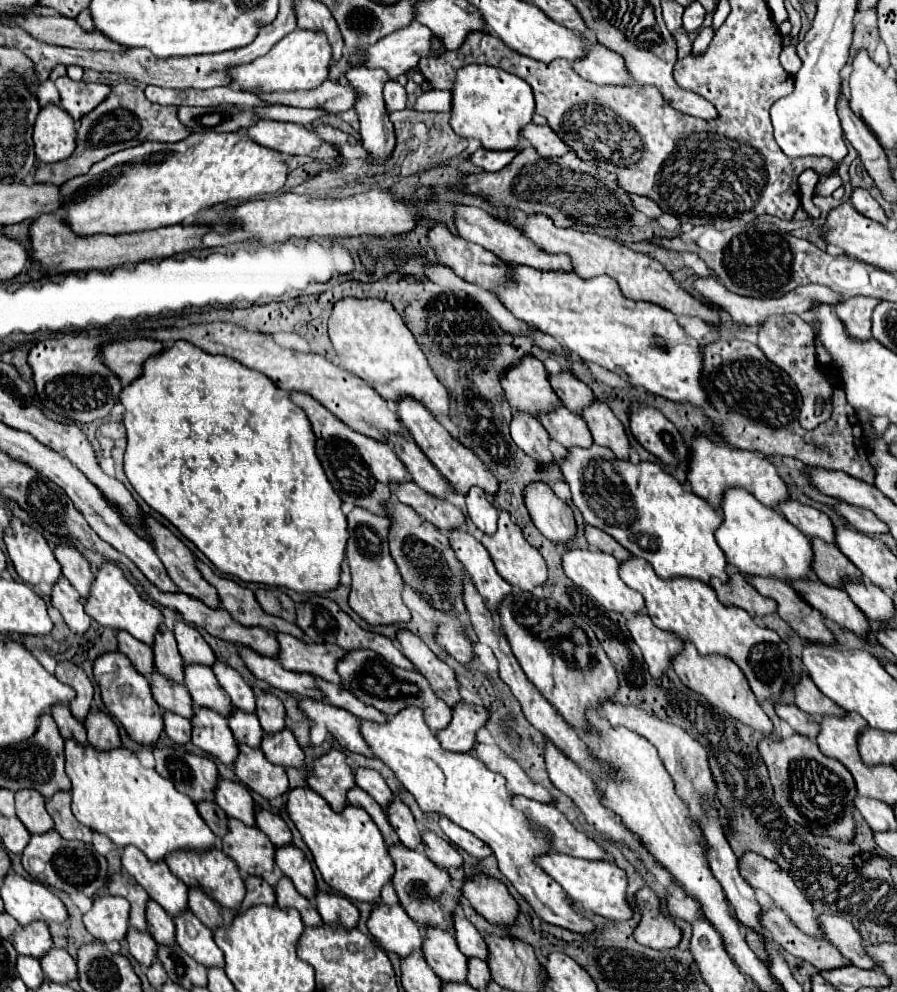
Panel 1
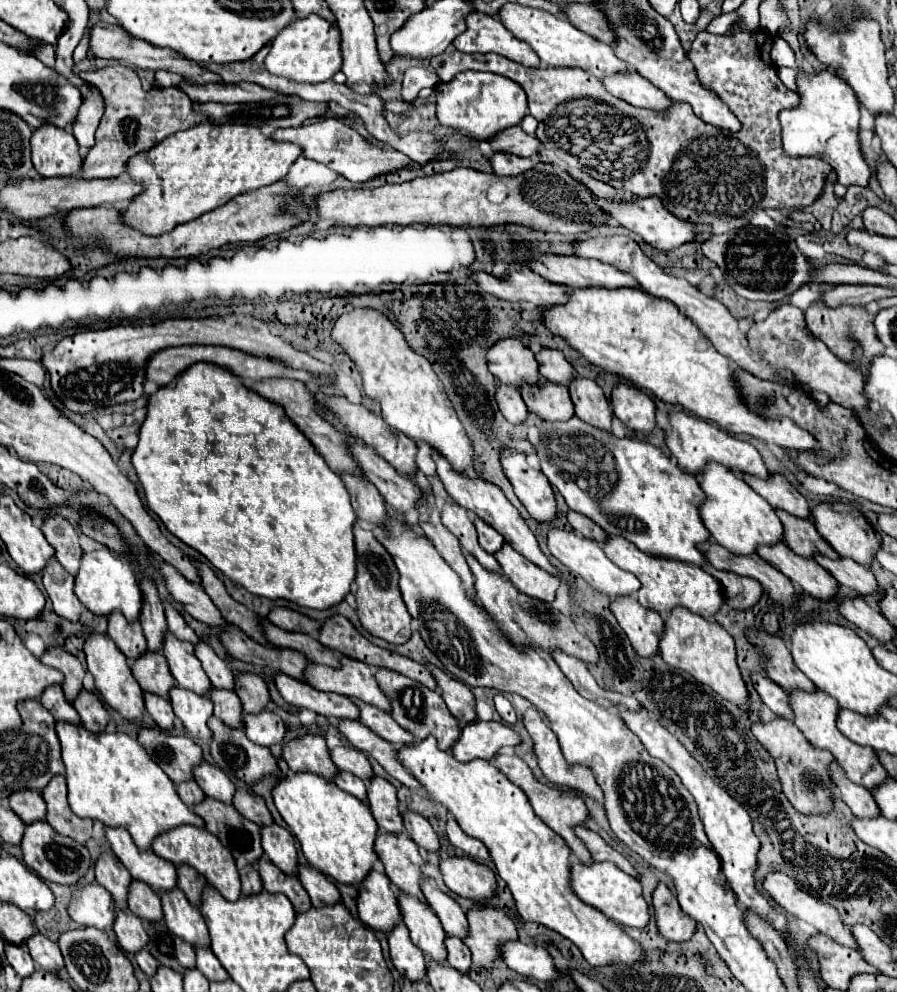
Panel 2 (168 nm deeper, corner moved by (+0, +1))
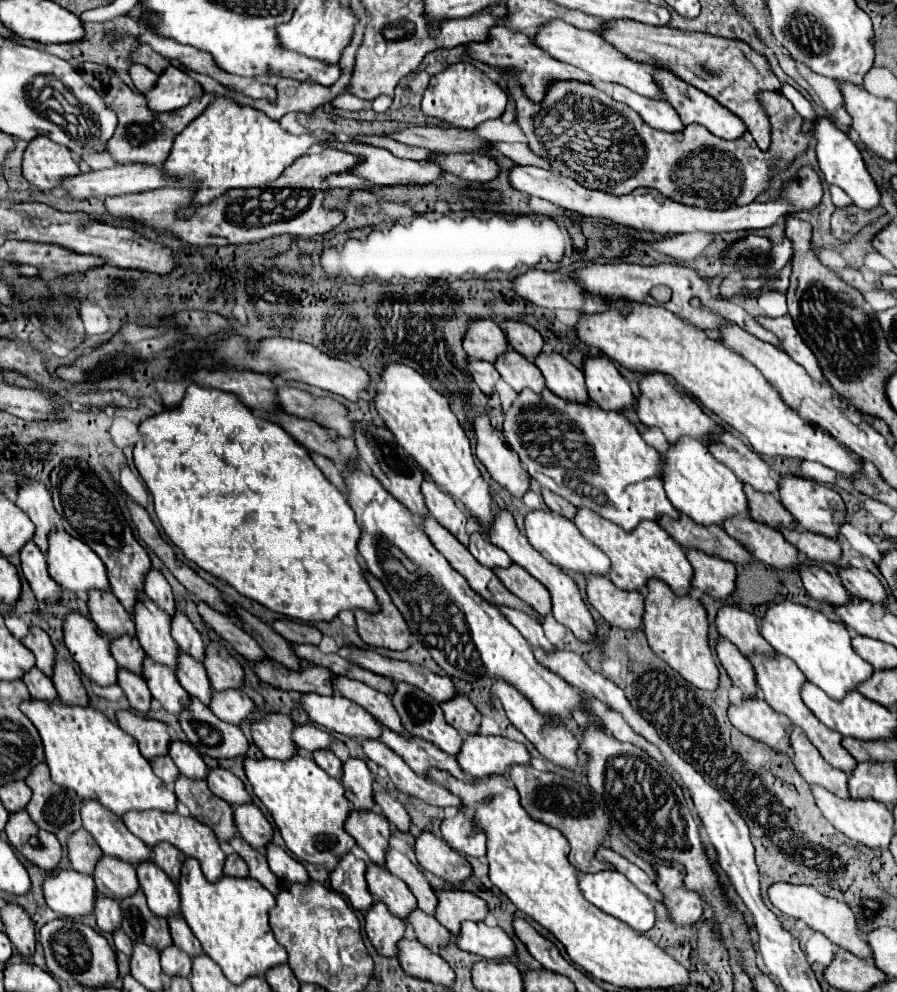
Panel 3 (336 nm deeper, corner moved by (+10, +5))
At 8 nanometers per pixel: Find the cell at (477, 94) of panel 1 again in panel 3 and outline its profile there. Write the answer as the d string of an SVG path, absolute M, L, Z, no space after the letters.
M457 62L447 66L443 72L435 74L425 90L421 110L427 116L435 116L443 122L449 122L451 126L459 128L475 128L485 120L491 118L501 118L507 106L507 92L487 78L479 68L475 68L471 62Z

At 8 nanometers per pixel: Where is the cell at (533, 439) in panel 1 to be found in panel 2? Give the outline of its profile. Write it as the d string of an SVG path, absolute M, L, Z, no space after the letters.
M499 384L497 386L497 406L501 410L501 414L511 422L511 424L523 424L527 422L527 416L529 416L529 410L521 398L521 392L517 388L509 388L505 384Z

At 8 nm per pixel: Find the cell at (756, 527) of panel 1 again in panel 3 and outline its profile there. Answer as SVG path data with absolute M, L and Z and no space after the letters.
M677 440L677 444L669 444L667 452L661 454L663 458L663 488L667 492L667 498L671 500L671 504L687 514L689 518L693 518L697 524L703 526L711 526L711 524L723 524L725 518L731 516L747 516L747 498L743 492L743 484L739 482L739 478L719 460L713 458L713 454L707 450L707 444L701 440Z

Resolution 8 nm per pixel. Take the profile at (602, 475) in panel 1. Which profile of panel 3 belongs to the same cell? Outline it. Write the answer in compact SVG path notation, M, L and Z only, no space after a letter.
M525 388L517 394L511 408L503 412L503 434L511 450L519 454L529 476L535 478L543 488L563 496L577 508L591 508L627 532L633 530L641 520L655 520L659 514L671 518L679 516L665 496L661 484L661 454L641 438L635 424L631 424L621 412L607 412L591 400L561 400L547 388L543 388L539 394Z

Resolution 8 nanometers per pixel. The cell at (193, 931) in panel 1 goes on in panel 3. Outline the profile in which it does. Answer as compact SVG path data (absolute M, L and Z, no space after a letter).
M145 860L145 864L137 864L137 878L139 886L147 898L149 910L157 916L171 916L179 914L179 894L177 886L171 878L153 864L153 860Z

